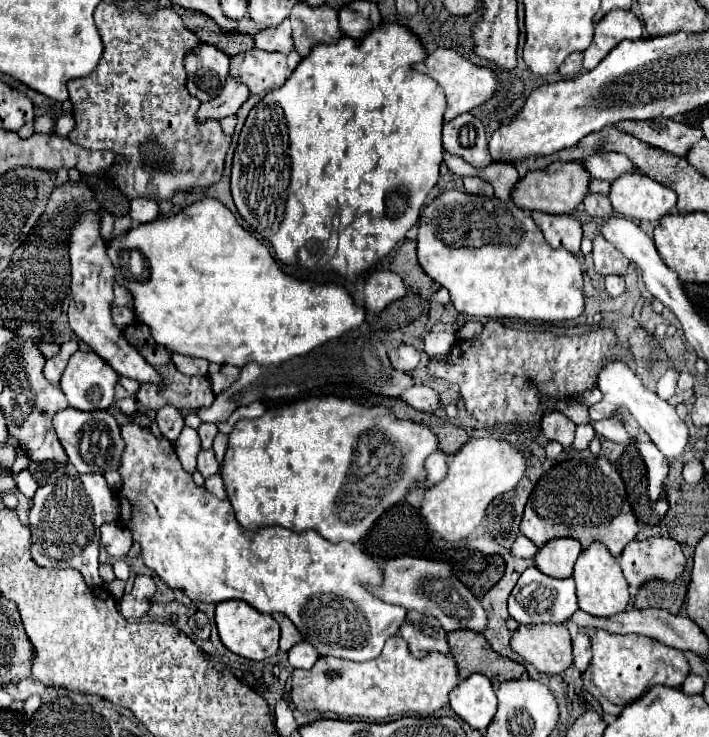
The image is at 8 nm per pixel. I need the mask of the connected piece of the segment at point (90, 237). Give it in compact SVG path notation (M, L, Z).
M84 211L80 213L80 219L72 225L70 241L68 241L68 253L70 253L70 265L72 265L72 301L68 309L70 329L76 333L76 337L86 343L96 355L108 361L108 365L118 373L126 375L130 379L136 379L138 383L160 383L158 373L144 361L144 357L138 353L134 345L130 345L124 339L122 329L116 327L112 319L112 303L114 303L114 269L110 267L110 259L106 253L106 243L100 235L100 211Z

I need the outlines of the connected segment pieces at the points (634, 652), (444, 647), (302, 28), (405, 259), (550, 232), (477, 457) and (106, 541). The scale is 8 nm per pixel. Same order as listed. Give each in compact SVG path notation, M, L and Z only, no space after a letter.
M596 631L592 637L592 653L592 663L582 673L582 681L586 691L598 699L606 715L620 715L626 705L640 699L654 685L680 687L690 673L688 661L682 651L650 637Z
M408 611L400 627L400 637L408 643L408 649L414 657L424 657L430 651L450 653L442 625L434 617L422 615L418 611Z
M296 3L296 7L292 7L290 21L294 47L302 57L308 55L312 45L334 43L342 37L336 9L328 5L308 7L306 3Z
M406 239L392 255L390 263L388 263L390 271L398 273L406 285L408 291L412 293L418 293L426 299L430 299L438 289L440 285L430 279L424 269L418 265L418 259L416 259L416 241L414 239Z
M542 211L532 213L536 225L542 229L546 241L554 249L566 249L572 255L580 253L580 223L572 215L550 215Z
M494 437L470 439L450 461L448 475L438 485L426 489L422 501L422 517L428 527L444 537L444 541L460 541L468 537L484 519L488 505L502 493L514 489L526 473L524 455L508 441Z
M110 523L110 525L102 527L102 545L106 547L106 551L112 557L122 559L122 557L126 557L126 553L132 547L132 537L130 537L128 529L124 529L124 525Z

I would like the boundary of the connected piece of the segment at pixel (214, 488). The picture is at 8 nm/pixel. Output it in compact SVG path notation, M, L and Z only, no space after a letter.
M216 473L216 475L212 475L212 477L208 477L206 479L206 483L204 483L204 487L212 493L212 495L216 495L216 497L226 497L226 491L224 491L224 483L222 483L222 477L220 477L220 473Z

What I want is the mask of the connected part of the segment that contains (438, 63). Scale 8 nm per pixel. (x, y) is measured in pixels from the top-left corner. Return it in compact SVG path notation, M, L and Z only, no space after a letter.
M440 47L434 53L430 53L422 63L416 63L414 69L418 73L430 75L444 89L446 101L448 101L448 109L444 113L446 121L450 121L450 119L454 119L454 117L458 117L458 115L462 115L466 111L472 111L474 107L484 105L488 99L492 99L498 93L498 89L502 85L500 77L492 69L488 69L484 65L472 63L470 59L462 57L456 49L444 49L444 47Z

